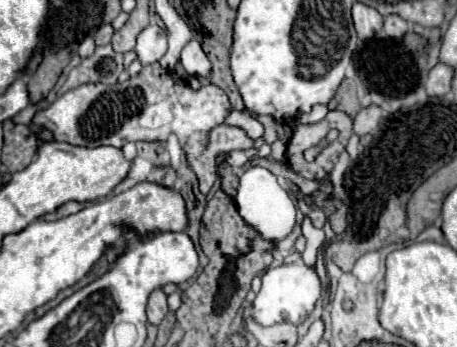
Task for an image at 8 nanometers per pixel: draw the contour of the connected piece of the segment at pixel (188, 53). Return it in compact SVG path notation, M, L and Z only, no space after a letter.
M195 39L189 41L187 47L181 51L181 63L185 71L195 77L207 77L207 73L211 71L211 63Z

